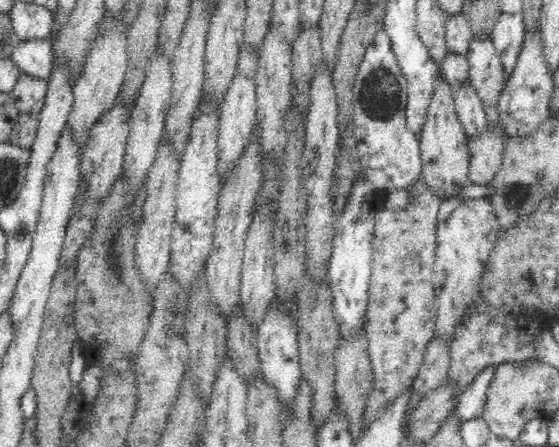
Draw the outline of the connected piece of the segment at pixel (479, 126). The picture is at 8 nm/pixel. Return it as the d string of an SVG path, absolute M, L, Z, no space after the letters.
M470 81L453 86L455 110L469 139L477 138L488 126L483 103Z

